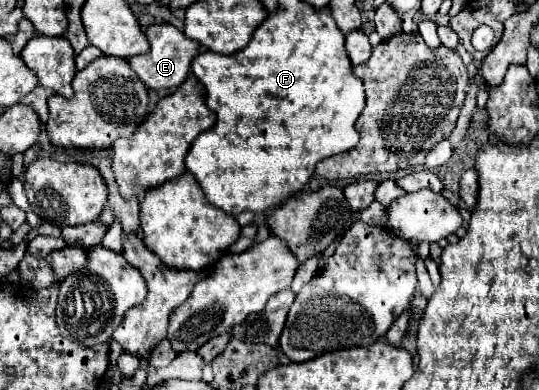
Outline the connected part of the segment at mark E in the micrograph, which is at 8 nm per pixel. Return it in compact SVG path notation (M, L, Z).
M149 24L145 28L145 36L149 40L149 52L141 56L131 56L127 62L131 64L131 70L139 76L139 80L149 90L161 90L161 88L177 88L185 82L189 76L189 68L193 58L197 56L199 44L189 40L181 30L177 30L171 24Z

